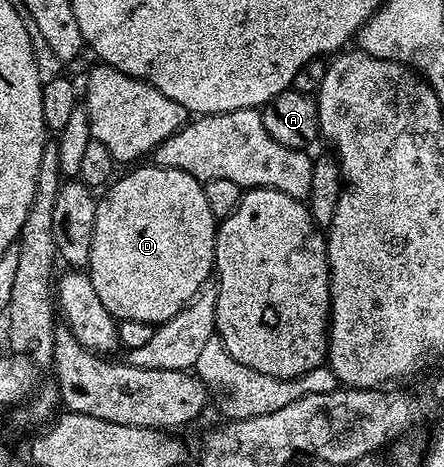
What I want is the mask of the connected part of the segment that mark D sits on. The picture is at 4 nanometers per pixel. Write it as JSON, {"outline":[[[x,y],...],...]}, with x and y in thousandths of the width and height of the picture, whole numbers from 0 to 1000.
{"outline":[[[331,353],[331,358],[304,355],[300,362],[304,366],[293,366],[284,377],[273,383],[273,379],[259,381],[255,390],[236,403],[234,415],[239,420],[227,420],[221,426],[221,445],[216,448],[216,473],[212,475],[212,505],[207,507],[207,550],[203,552],[203,570],[198,574],[198,587],[207,610],[216,619],[218,632],[225,634],[225,645],[234,645],[234,662],[255,675],[259,685],[273,687],[279,683],[295,683],[297,687],[324,687],[327,692],[345,692],[349,696],[360,692],[376,692],[387,679],[396,679],[396,670],[405,670],[405,662],[414,662],[423,653],[423,645],[432,645],[432,636],[455,610],[464,606],[466,600],[475,595],[477,582],[482,580],[482,505],[486,501],[486,471],[477,448],[468,448],[468,422],[464,420],[464,403],[457,394],[448,392],[441,379],[432,379],[423,370],[414,370],[405,362],[369,362],[367,358],[349,358],[345,353]]]}

